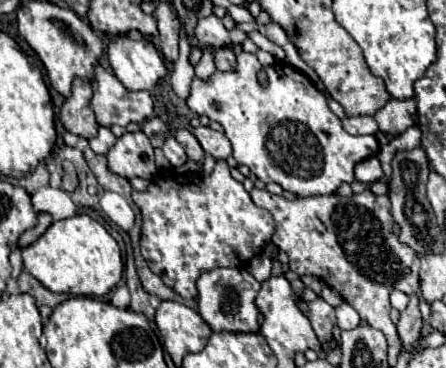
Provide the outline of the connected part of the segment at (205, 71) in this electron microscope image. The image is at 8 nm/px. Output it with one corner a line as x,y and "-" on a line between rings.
204,45
202,47
202,57
200,57
200,61
196,63
196,75
202,79
206,79
206,77
210,77
214,71
216,71
216,65
214,65
214,57
212,55
216,55
216,51
214,51
214,47
212,45

